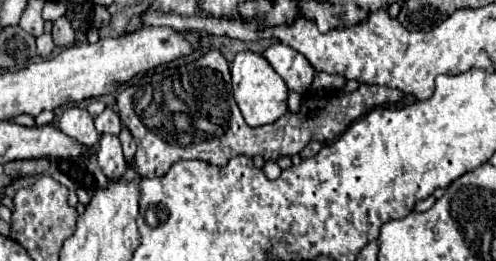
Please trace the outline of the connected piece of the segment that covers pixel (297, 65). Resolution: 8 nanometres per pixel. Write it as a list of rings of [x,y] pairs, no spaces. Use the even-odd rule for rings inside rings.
[[[274,43],[262,55],[268,59],[268,63],[274,67],[274,71],[286,81],[286,85],[292,91],[300,95],[308,91],[316,71],[302,53],[298,53],[296,49],[290,49],[284,43]]]

